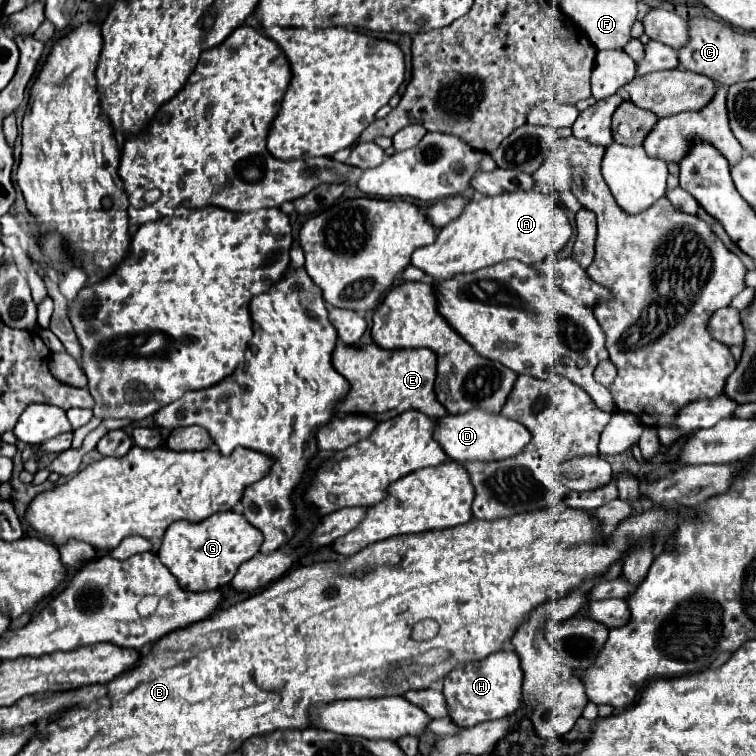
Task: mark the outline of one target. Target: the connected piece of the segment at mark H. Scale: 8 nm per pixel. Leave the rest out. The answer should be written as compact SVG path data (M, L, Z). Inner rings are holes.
M497 651L479 663L455 667L455 671L443 679L443 695L451 721L459 727L473 727L483 721L511 715L521 705L521 683L523 671L519 667L519 657L513 651Z

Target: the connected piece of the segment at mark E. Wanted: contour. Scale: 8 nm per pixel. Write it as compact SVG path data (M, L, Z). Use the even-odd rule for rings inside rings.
M337 343L333 357L335 371L349 381L347 395L335 405L335 415L367 415L375 421L387 421L409 409L423 411L427 417L437 419L447 415L445 407L433 393L437 373L437 357L431 349L381 349L377 345L343 345Z

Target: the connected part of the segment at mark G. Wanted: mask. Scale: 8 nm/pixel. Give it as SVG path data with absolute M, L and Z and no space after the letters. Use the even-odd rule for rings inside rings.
M225 511L211 515L201 523L175 521L167 529L157 555L161 563L165 563L165 567L175 575L183 591L199 593L227 585L235 577L239 565L259 553L261 543L263 535L259 529L247 523L241 513Z

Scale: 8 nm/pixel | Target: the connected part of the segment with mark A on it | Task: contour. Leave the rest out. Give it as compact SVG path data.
M513 191L495 197L481 197L479 201L471 199L457 219L439 229L433 245L413 251L411 265L425 271L433 279L449 279L459 273L473 273L505 259L517 259L521 263L535 265L563 249L569 237L571 225L555 195Z

